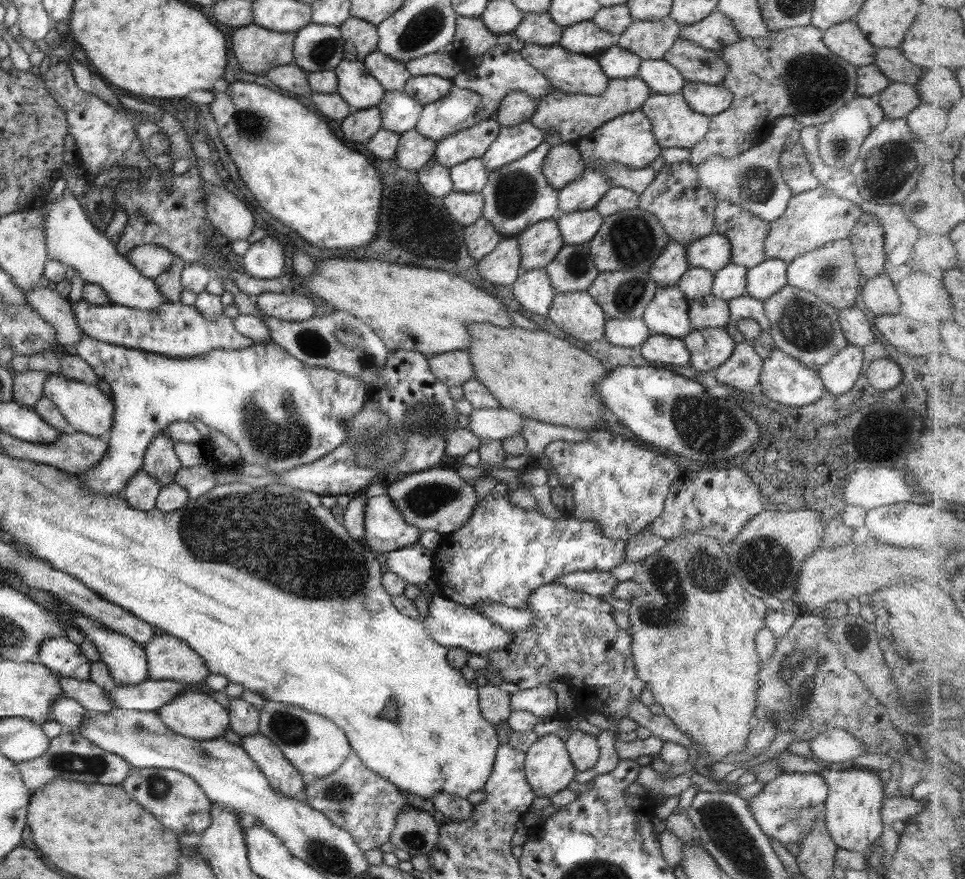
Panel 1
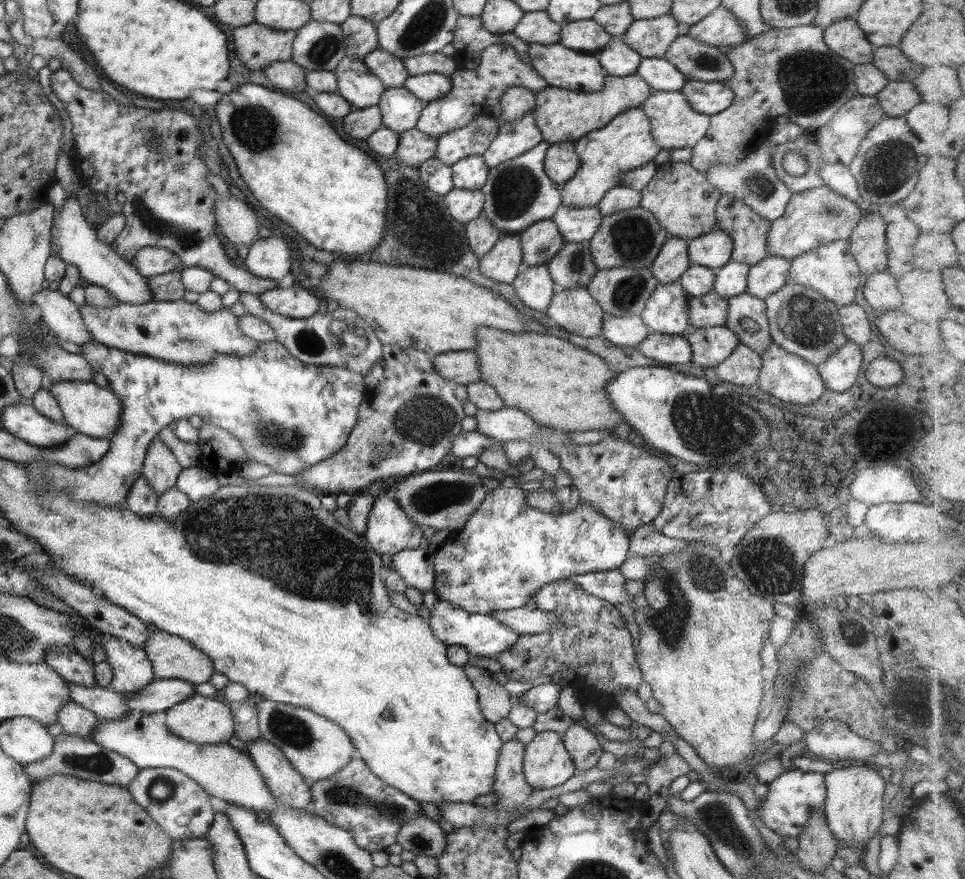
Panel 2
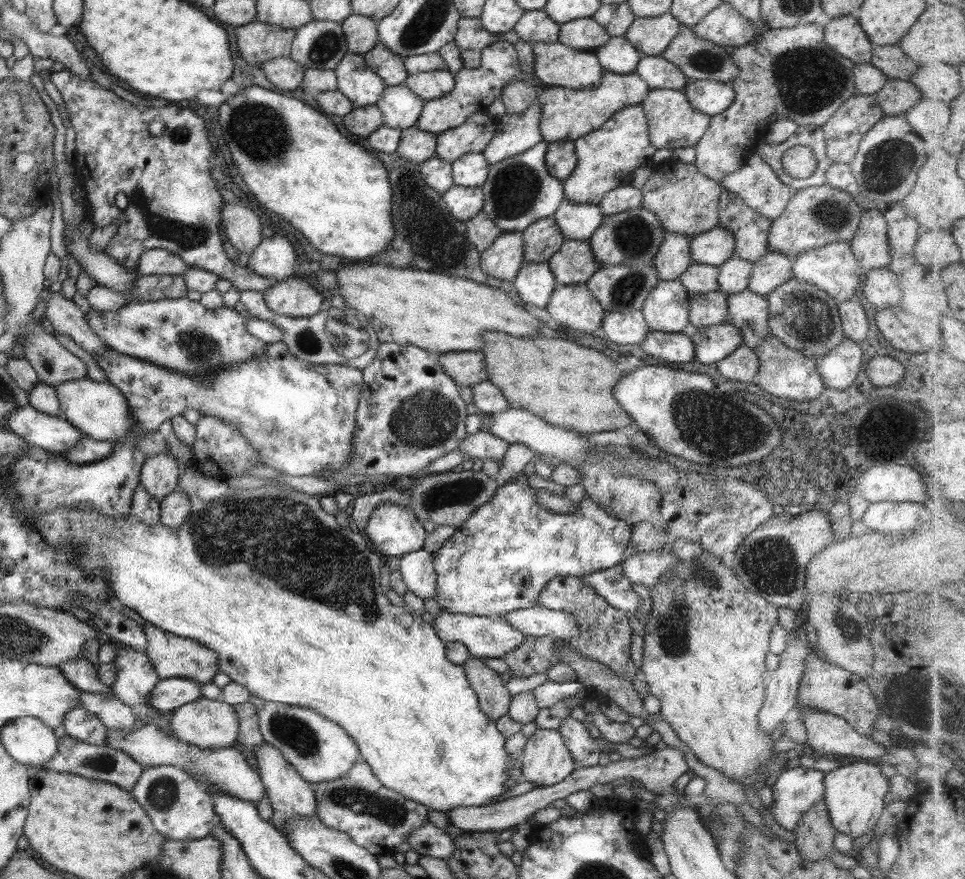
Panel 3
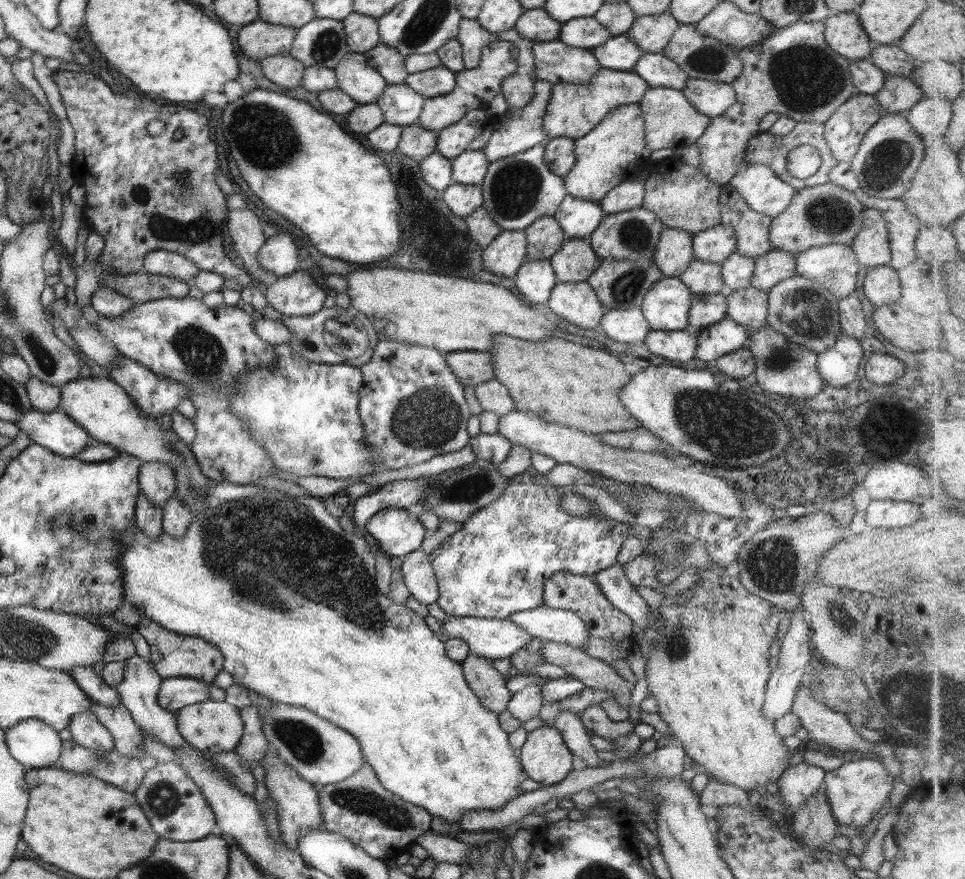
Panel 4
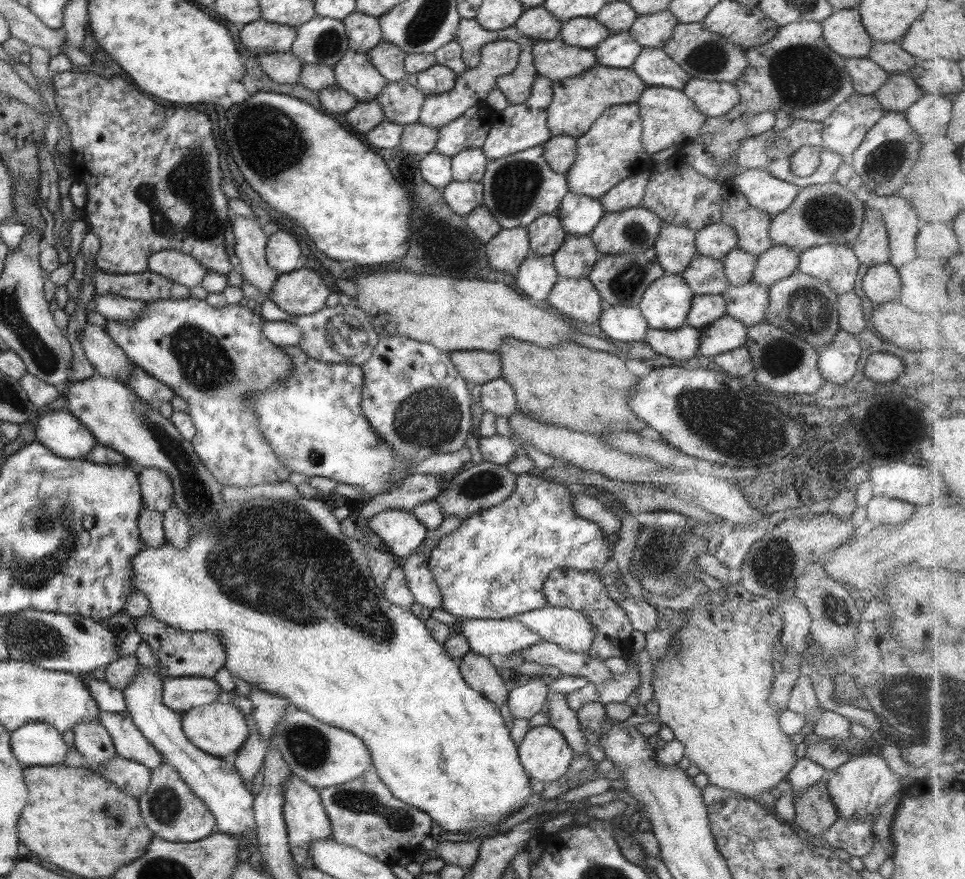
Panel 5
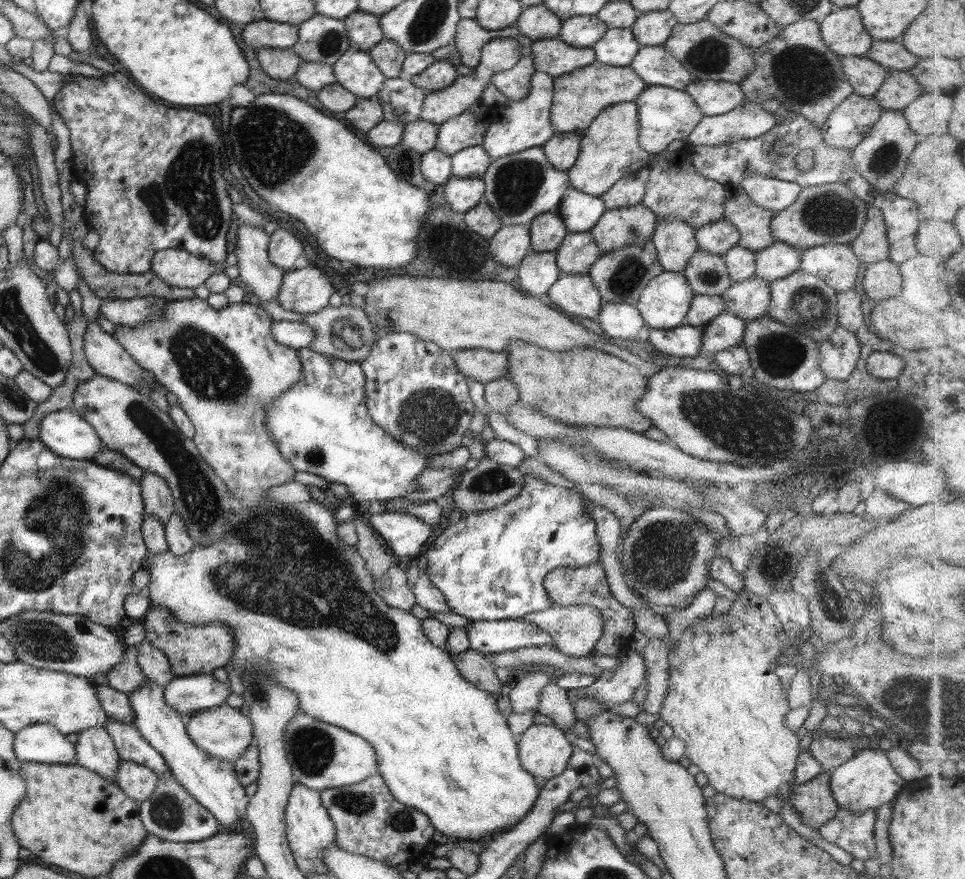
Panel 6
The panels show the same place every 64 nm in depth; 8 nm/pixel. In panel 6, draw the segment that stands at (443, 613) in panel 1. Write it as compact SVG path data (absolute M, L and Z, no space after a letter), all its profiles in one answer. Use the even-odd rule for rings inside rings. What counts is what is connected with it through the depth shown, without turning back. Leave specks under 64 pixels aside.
M519 619L505 620L478 620L471 621L466 629L468 648L480 652L482 655L509 652L517 648L554 646L553 641L547 636L547 632L541 632L530 622Z

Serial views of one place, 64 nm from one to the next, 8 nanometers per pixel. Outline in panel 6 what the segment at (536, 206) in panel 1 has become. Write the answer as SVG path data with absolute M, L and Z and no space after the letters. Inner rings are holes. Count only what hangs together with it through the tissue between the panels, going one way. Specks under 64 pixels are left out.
M542 147L526 148L499 159L492 159L482 176L484 196L502 226L529 225L539 214L556 211L568 187L565 171L557 171L547 162Z

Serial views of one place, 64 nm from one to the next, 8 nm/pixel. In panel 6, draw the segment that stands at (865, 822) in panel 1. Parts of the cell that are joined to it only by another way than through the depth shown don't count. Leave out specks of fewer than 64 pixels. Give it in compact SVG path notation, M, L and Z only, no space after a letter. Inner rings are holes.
M871 742L863 743L863 749L843 764L829 771L829 788L838 808L861 814L875 810L881 804L891 803L905 781L891 768L884 751L875 749Z

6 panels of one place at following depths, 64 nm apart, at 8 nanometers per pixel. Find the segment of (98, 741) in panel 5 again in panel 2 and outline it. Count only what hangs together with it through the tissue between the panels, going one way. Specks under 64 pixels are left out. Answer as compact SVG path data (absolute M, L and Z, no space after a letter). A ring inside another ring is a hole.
M67 701L56 712L56 722L65 734L77 735L92 740L92 728L99 722L98 718L86 708Z

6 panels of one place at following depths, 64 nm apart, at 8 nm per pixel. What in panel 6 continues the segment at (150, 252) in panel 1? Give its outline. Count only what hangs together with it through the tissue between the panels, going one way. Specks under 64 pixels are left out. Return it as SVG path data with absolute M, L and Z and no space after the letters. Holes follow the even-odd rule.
M179 249L154 252L150 270L168 285L186 289L194 289L203 284L211 273L220 272L208 260Z

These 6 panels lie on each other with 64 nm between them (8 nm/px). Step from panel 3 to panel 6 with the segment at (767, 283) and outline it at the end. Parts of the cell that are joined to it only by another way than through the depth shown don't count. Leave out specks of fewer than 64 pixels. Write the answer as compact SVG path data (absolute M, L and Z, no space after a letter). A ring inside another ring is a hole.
M774 242L771 246L754 252L754 276L769 283L785 278L798 270L800 256L798 249Z

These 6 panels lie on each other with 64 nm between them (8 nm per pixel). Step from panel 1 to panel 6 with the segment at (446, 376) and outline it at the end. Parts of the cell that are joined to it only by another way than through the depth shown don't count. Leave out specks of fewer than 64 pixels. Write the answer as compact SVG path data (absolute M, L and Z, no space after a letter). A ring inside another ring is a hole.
M482 348L471 350L452 351L449 353L450 358L456 363L456 370L464 377L471 380L477 380L479 383L487 383L507 376L507 354L505 351L489 352Z

